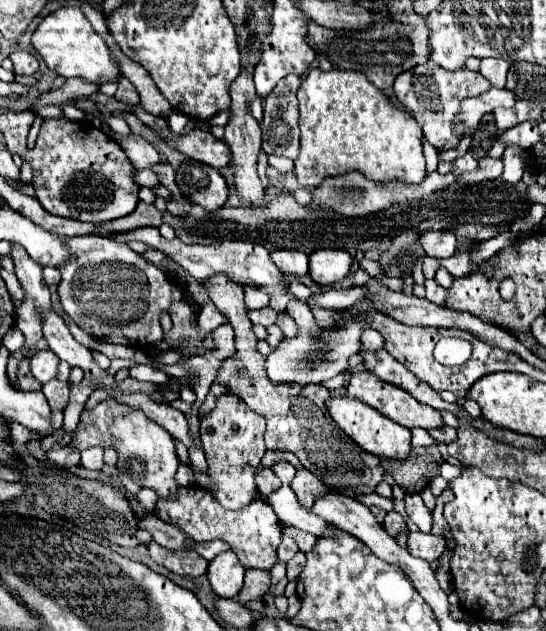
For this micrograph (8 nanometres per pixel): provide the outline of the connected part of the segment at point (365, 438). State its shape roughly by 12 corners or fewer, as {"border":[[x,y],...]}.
{"border":[[348,395],[326,403],[364,451],[404,459],[410,429]]}

